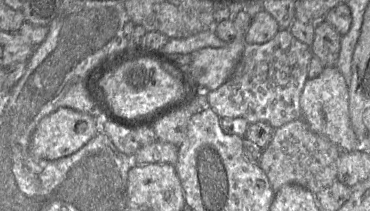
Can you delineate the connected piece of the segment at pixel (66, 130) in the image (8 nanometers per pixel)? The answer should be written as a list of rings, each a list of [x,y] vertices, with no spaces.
[[[60,108],[45,116],[30,141],[30,153],[49,161],[70,156],[99,132],[95,117],[70,108]]]

